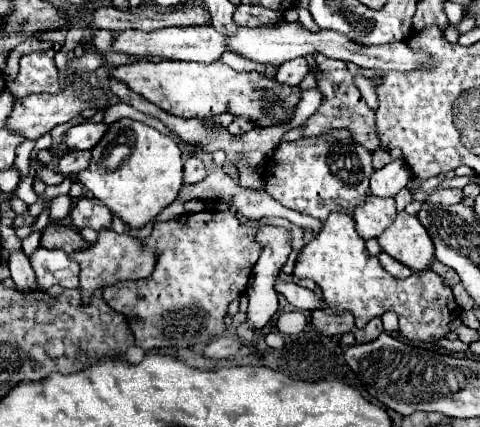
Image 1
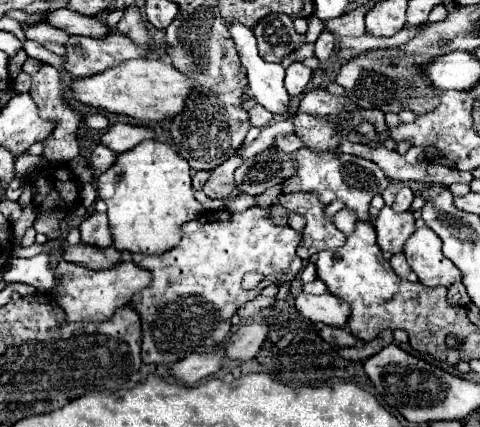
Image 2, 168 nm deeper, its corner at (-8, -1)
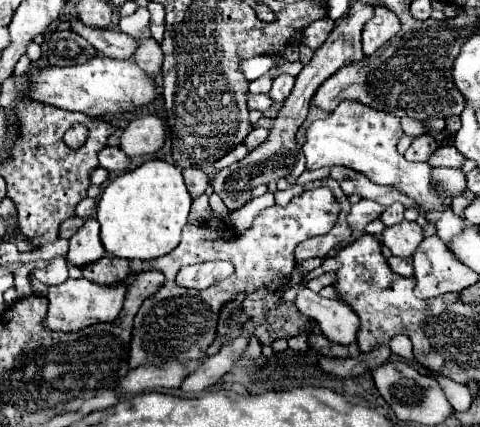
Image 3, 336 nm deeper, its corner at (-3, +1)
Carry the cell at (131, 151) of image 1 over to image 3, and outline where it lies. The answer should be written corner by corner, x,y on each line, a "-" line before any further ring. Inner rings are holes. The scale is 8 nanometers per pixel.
147,160
105,184
97,204
101,242
109,254
127,260
153,260
165,256
179,244
189,208
191,194
185,188
181,170
165,160

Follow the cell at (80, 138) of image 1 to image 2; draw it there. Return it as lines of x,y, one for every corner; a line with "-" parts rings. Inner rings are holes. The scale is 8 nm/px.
118,122
102,136
102,144
112,148
116,154
122,154
132,150
136,144
152,138
154,138
154,130
148,126
132,126

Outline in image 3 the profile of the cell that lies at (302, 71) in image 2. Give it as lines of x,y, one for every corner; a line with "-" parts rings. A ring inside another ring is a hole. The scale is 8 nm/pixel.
279,74
279,76
273,80
273,88
271,88
271,92
269,92
271,100
275,100
275,102
279,102
279,104
285,102
285,100
289,98
289,94
291,94
293,82
295,82
295,78
293,78
291,74

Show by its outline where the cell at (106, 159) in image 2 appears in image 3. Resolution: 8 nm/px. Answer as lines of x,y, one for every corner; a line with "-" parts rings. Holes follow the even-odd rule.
105,146
99,152
99,166
109,172
123,172
129,166
129,158
115,146

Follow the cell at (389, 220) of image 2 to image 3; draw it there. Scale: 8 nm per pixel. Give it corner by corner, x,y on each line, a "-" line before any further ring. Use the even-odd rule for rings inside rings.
403,220
395,226
385,228
381,236
383,236
383,246
387,246
393,256
409,258
413,256
417,244
423,240
423,230
417,222

